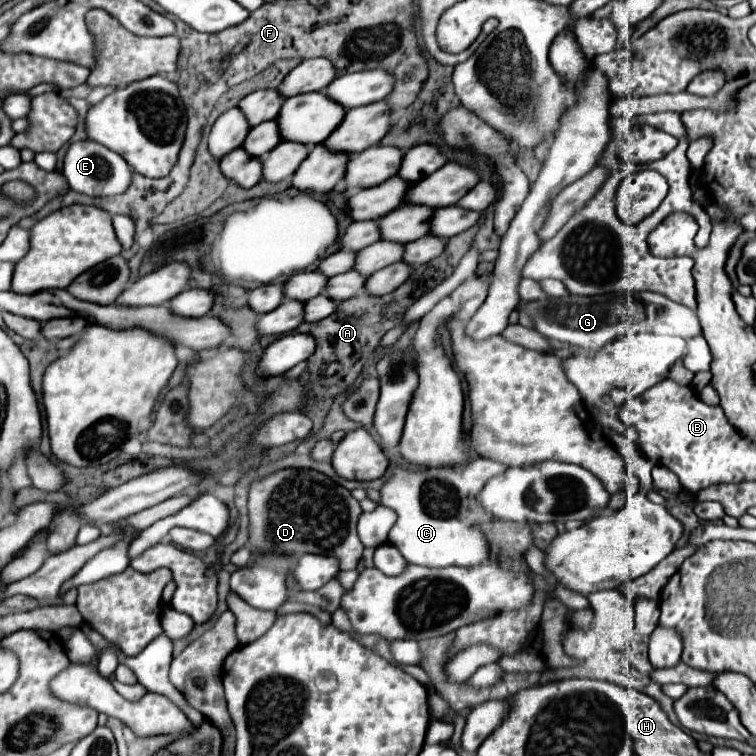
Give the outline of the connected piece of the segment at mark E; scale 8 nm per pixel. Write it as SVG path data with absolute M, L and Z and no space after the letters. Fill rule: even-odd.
M82 140L82 142L70 144L70 148L64 156L64 178L66 178L68 186L72 190L88 194L88 196L122 194L130 184L130 176L132 176L132 170L120 154L116 154L116 152L108 150L106 146L96 144L92 140Z

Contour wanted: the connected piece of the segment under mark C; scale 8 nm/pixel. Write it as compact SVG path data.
M482 456L462 468L430 468L418 472L396 468L394 476L380 490L380 504L398 514L398 522L388 534L388 542L400 550L408 564L426 568L474 568L490 562L496 552L480 526L496 522L496 518L482 510L476 496L490 478L506 472L506 468L508 466Z

